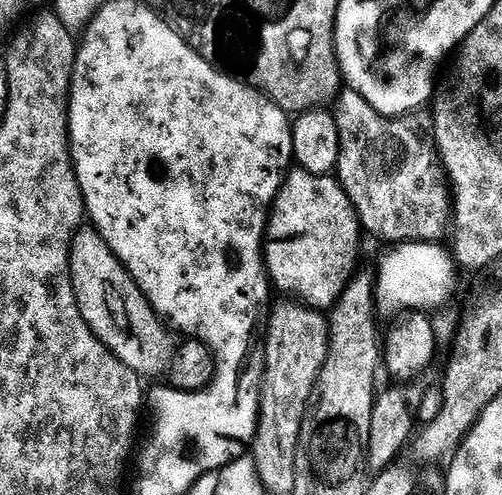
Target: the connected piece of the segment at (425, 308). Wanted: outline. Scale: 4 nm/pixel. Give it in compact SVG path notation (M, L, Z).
M404 242L390 245L379 258L377 266L377 282L369 276L356 275L348 286L353 290L369 290L369 302L378 299L378 307L382 313L405 310L404 312L435 312L442 309L455 292L459 268L452 253L440 243Z

